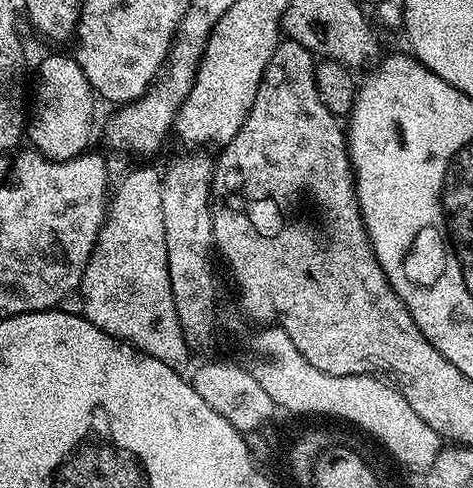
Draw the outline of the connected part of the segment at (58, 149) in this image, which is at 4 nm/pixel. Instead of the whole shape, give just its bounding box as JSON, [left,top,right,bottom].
[27,54,95,161]

